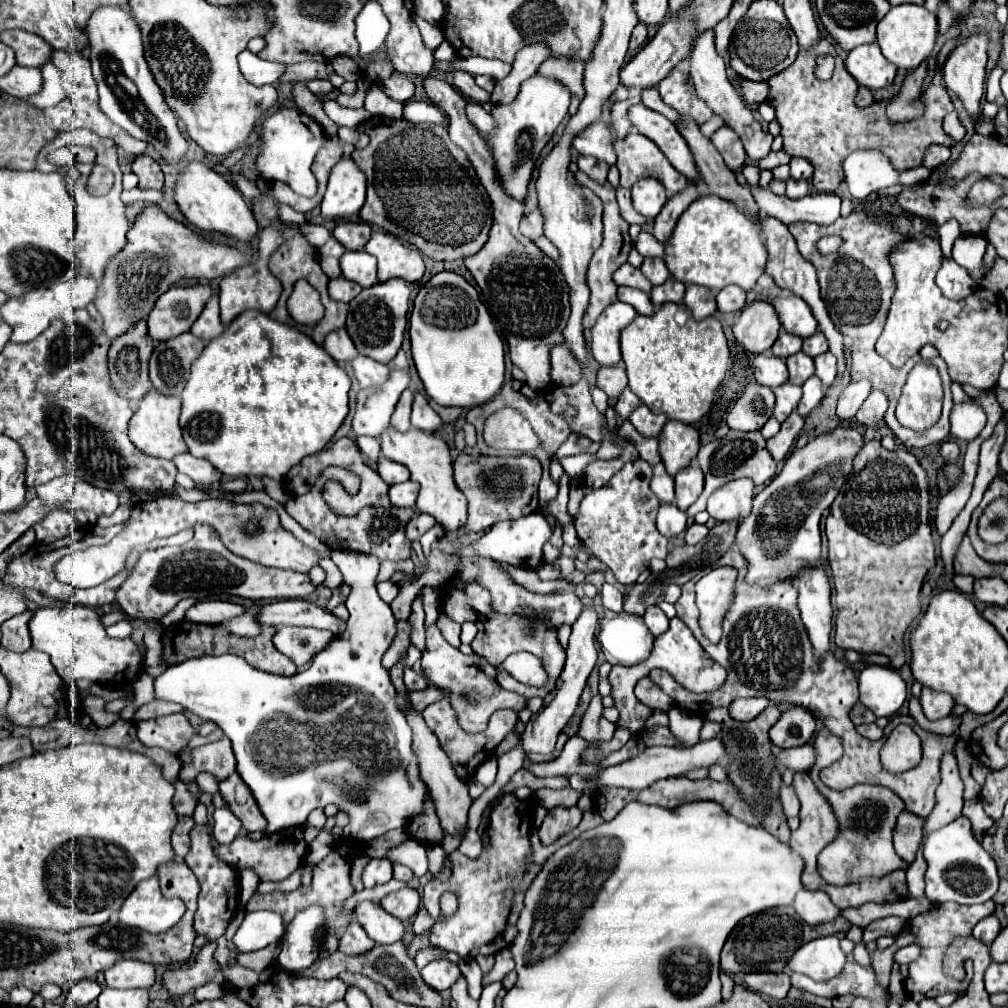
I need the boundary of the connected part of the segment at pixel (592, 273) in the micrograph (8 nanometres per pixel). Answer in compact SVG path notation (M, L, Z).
M581 170L575 172L575 180L577 180L579 184L589 186L589 188L603 200L603 206L605 206L605 212L603 212L603 224L605 224L603 244L595 250L595 254L593 254L593 258L591 258L591 262L589 262L589 270L587 270L587 286L589 286L589 290L591 290L591 298L589 298L589 306L587 306L587 312L585 312L585 318L583 318L583 326L585 326L585 328L591 328L591 326L595 324L595 320L599 318L599 314L601 314L611 302L617 300L617 286L613 284L611 276L613 276L613 272L615 272L621 264L627 262L627 256L629 256L633 244L631 244L631 238L629 238L629 224L627 224L627 222L621 218L621 214L619 214L613 186L611 186L609 182L599 184L599 182L591 180L591 176L583 174Z

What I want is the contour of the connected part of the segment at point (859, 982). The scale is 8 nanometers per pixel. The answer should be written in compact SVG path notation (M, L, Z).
M849 960L847 966L843 968L843 972L827 982L817 982L813 978L807 978L803 974L791 972L791 984L799 990L811 992L815 996L823 996L823 998L835 998L841 994L855 994L855 996L865 996L865 998L883 998L887 996L887 1000L891 1000L887 990L881 990L875 984L875 974L873 968L863 968L857 962Z

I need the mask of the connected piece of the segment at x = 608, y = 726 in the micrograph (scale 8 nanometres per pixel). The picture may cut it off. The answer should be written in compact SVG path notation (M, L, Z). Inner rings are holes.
M593 696L589 706L587 706L587 712L583 714L583 720L581 720L581 728L579 728L579 736L587 742L609 742L613 732L615 732L615 724L611 724L609 720L605 720L603 716L603 702L601 702L601 696Z

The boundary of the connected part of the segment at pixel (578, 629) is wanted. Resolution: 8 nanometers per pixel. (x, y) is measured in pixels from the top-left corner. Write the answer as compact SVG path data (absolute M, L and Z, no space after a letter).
M585 606L581 616L575 620L573 632L569 636L569 646L567 646L567 662L557 680L557 688L543 700L543 710L539 710L531 716L531 722L527 724L525 732L521 736L521 746L523 746L525 754L551 754L555 750L557 736L561 734L561 730L565 728L565 724L577 710L581 692L587 684L587 678L597 664L597 648L595 648L597 622L599 622L599 614L593 606Z

